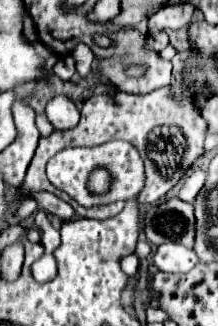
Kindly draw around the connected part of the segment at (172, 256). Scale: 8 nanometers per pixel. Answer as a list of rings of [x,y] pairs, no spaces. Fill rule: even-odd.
[[[161,244],[153,254],[153,264],[161,272],[189,272],[199,262],[197,254],[191,248],[183,248],[181,244]]]

